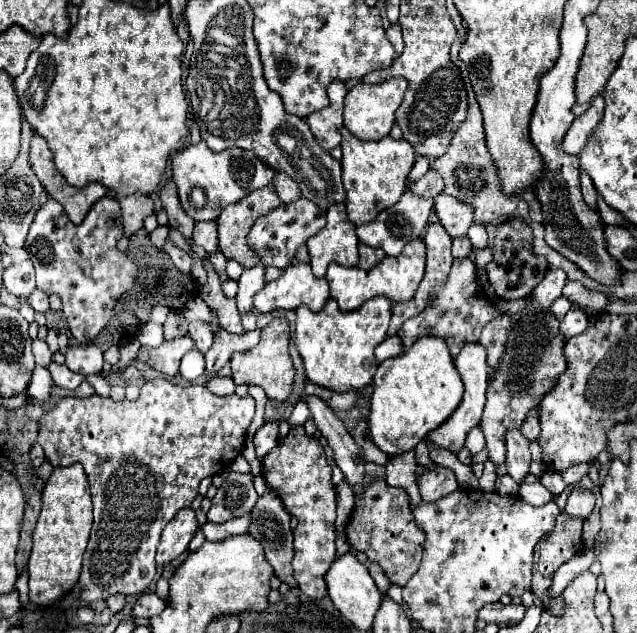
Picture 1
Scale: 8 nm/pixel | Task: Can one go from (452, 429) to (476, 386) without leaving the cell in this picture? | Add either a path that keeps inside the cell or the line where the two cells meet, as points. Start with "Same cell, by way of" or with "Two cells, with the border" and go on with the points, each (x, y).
Same cell, by way of (467, 406)

